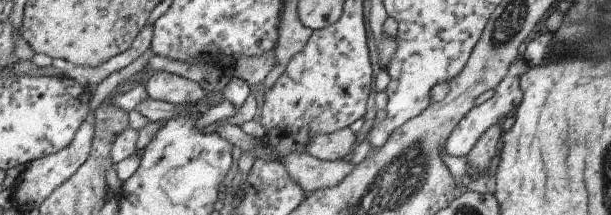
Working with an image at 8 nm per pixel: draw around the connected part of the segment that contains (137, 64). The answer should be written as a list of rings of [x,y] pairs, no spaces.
[[[149,49],[143,56],[139,56],[131,64],[122,68],[120,71],[114,72],[105,78],[101,83],[97,84],[93,90],[92,100],[88,103],[91,108],[91,113],[95,112],[97,108],[103,103],[108,96],[110,96],[119,85],[123,82],[129,81],[132,77],[139,74],[149,62],[149,58],[154,56],[155,52]]]

